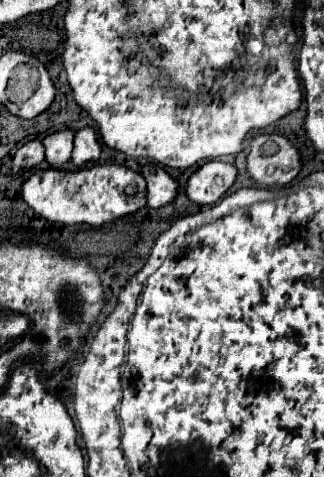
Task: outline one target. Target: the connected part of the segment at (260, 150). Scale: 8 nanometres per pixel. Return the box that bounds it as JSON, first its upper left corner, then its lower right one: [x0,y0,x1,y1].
[246,133,300,185]

